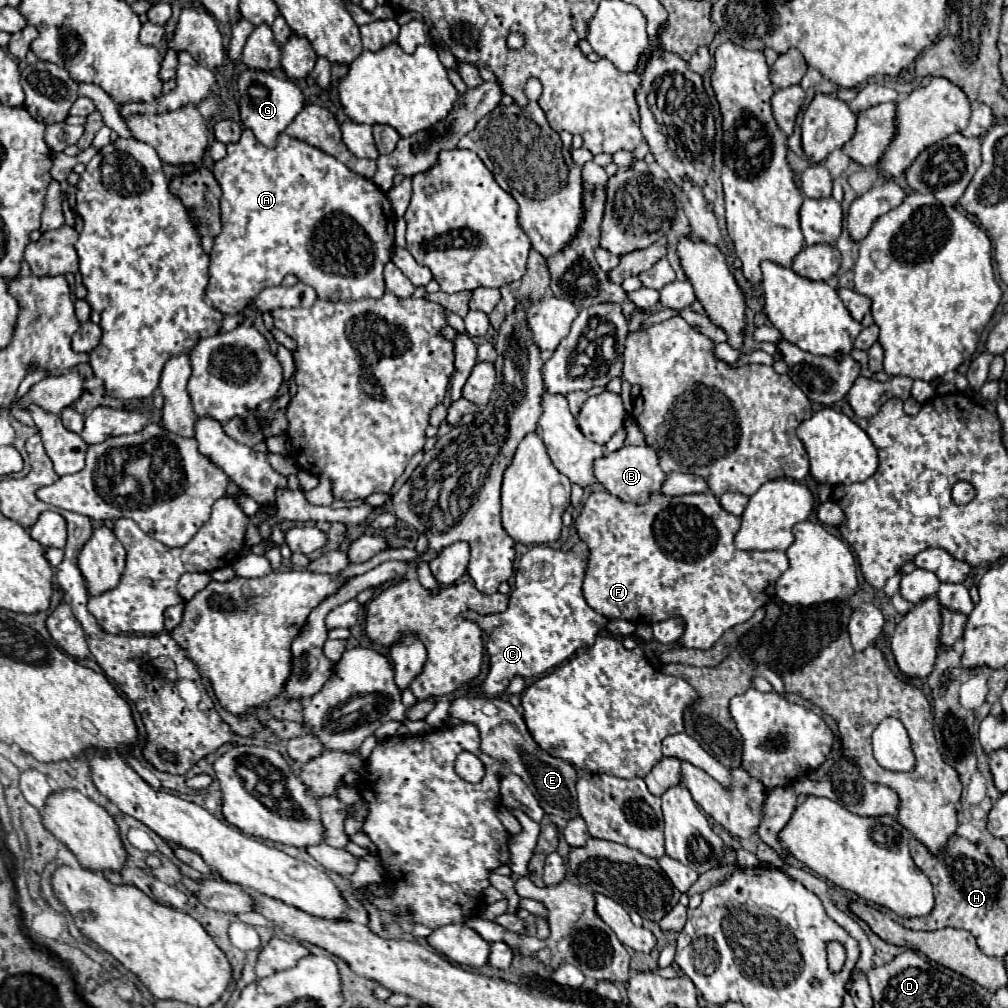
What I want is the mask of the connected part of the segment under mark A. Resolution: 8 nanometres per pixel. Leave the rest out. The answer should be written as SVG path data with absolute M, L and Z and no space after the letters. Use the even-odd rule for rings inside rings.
M242 130L242 136L236 144L228 146L228 156L220 162L216 162L214 166L214 178L220 184L222 196L220 196L220 216L222 216L222 232L214 238L214 246L210 252L210 284L206 288L206 302L210 302L216 310L220 310L222 314L238 314L242 312L248 304L254 302L254 298L268 286L278 286L282 282L282 278L286 274L294 274L300 282L312 286L318 294L318 298L322 300L360 300L360 298L382 298L384 294L384 266L392 260L392 252L394 252L394 222L396 222L396 214L386 198L386 194L382 190L378 190L374 186L372 180L354 174L352 170L348 170L342 162L338 162L336 158L330 158L328 154L324 154L322 150L300 142L296 138L290 138L288 134L280 134L278 138L278 146L276 148L266 148L262 146L254 134L250 134L250 130Z

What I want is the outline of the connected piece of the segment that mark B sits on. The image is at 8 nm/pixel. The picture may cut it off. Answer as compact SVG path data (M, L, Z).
M628 446L594 460L594 476L612 496L630 504L646 504L666 482L666 472L660 468L660 458L650 446Z

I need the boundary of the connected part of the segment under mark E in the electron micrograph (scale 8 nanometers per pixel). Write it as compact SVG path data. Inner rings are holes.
M462 696L452 702L450 714L456 716L462 722L476 724L482 738L482 752L496 758L508 772L518 774L528 788L538 798L540 806L548 816L552 816L558 822L568 822L578 816L578 800L574 798L574 784L576 784L576 770L570 762L552 756L550 752L542 750L532 734L528 732L522 714L514 710L510 702L504 702L500 698L478 698L478 696Z

